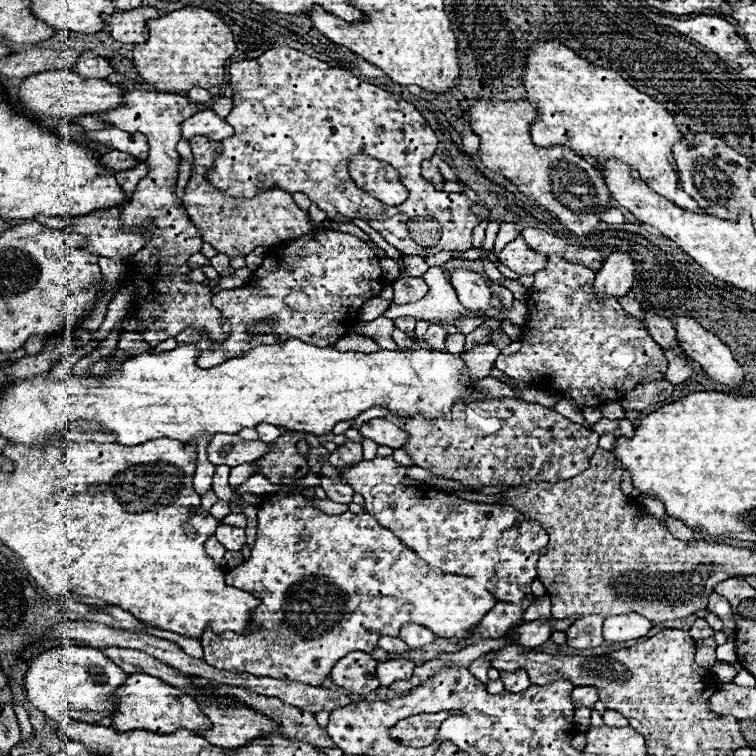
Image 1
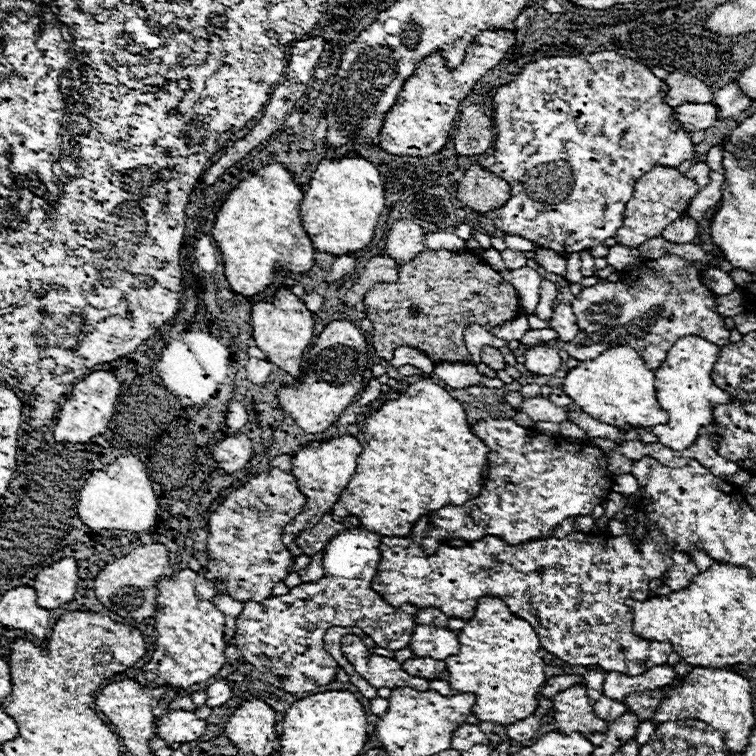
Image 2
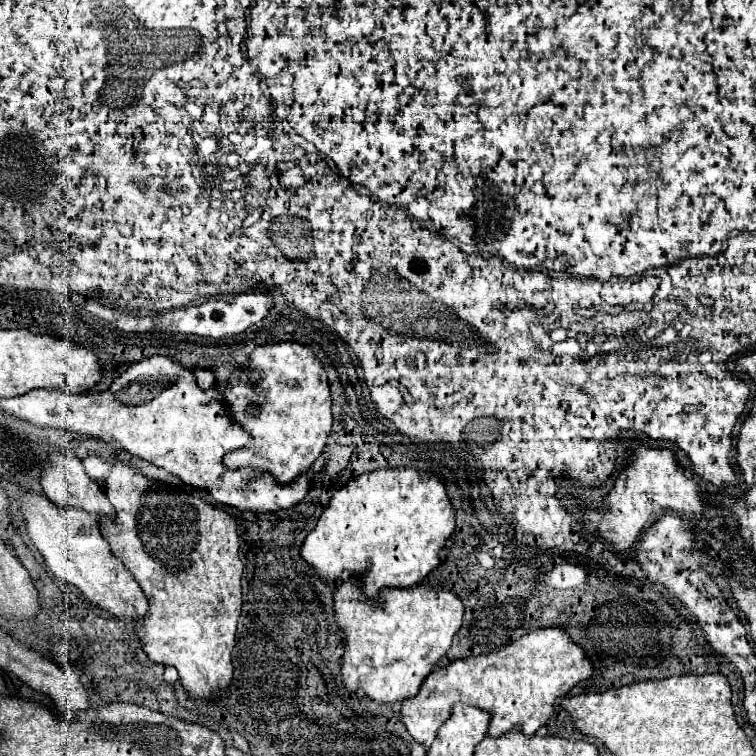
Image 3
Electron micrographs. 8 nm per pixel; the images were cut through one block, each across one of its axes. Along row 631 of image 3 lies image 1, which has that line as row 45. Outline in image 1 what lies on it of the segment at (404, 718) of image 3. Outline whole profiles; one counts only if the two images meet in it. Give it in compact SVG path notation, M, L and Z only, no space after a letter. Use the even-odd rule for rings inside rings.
M558 40L550 42L538 42L530 48L528 64L524 72L524 86L528 92L528 100L536 106L540 112L540 118L532 124L532 140L540 148L552 148L552 146L566 146L574 150L580 156L592 158L600 164L600 160L616 158L638 172L638 176L660 196L672 200L680 208L688 208L690 212L704 212L696 200L692 200L678 182L678 172L672 166L672 146L682 140L682 132L674 124L672 114L666 112L658 102L654 102L650 96L638 92L634 86L630 86L624 78L620 78L616 72L592 66L588 60L574 54L570 48L560 44Z

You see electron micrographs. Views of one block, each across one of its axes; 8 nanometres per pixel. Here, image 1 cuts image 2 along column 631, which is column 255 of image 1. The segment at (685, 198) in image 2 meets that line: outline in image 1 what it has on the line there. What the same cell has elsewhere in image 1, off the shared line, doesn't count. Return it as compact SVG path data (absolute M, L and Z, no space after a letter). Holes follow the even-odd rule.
M194 136L190 140L190 148L194 154L194 172L192 172L192 178L186 186L184 206L186 206L190 220L196 224L196 228L200 228L202 240L208 242L210 246L214 246L220 254L226 254L228 258L246 256L256 246L272 246L272 244L278 244L282 240L300 238L302 234L308 234L312 228L320 228L320 226L330 226L334 230L354 234L364 242L370 242L368 234L362 232L354 224L340 224L340 222L324 220L322 224L312 226L310 216L296 206L296 202L292 200L292 196L288 196L288 192L278 190L278 188L260 194L256 200L242 200L240 202L240 200L232 200L232 198L224 196L212 184L208 184L208 180L204 178L206 170L212 166L216 154L220 152L220 142L208 140L204 136Z

